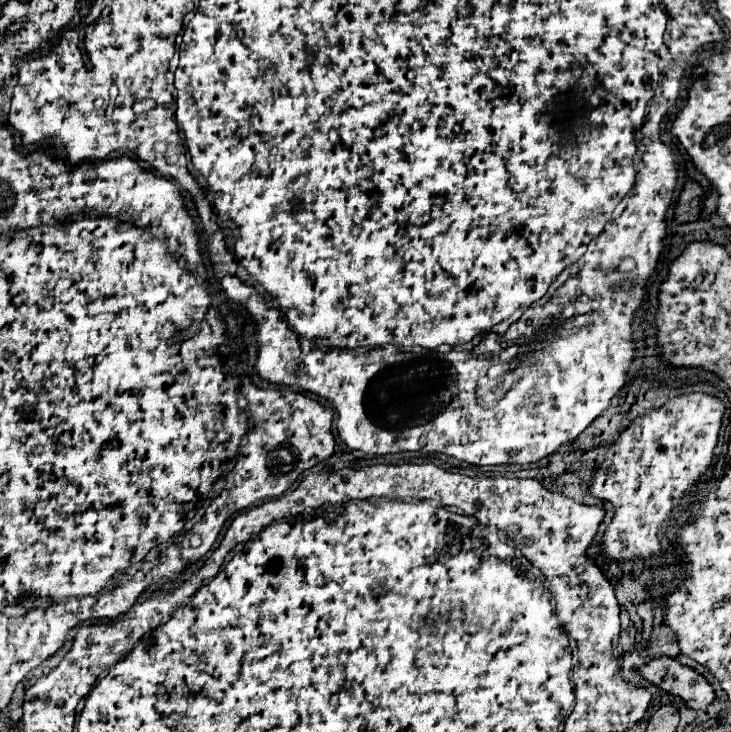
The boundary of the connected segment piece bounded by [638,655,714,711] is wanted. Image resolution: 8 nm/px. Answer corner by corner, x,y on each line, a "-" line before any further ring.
666,655
646,659
638,671
646,681
680,697
684,705
694,711
706,711
706,707
714,701
714,689
702,675

